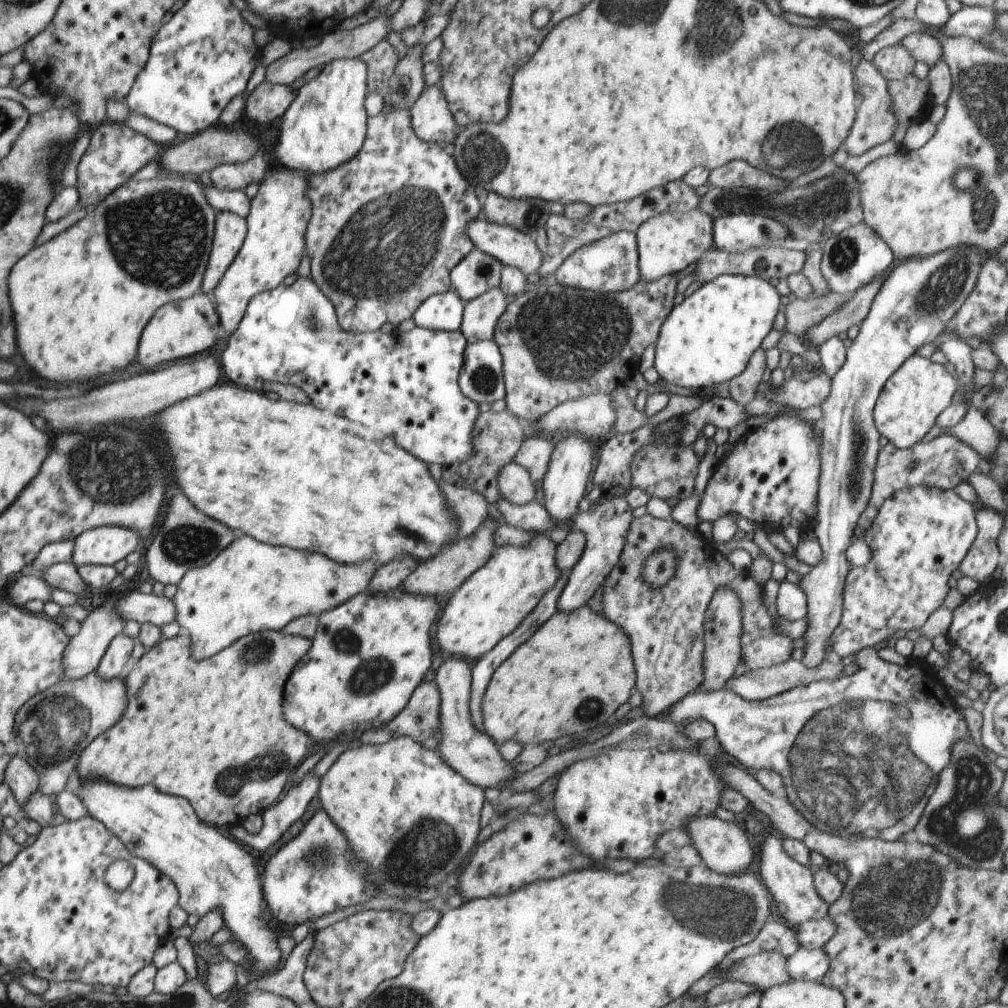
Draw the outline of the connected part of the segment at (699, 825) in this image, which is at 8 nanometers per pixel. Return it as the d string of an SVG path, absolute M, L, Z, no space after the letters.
M714 815L706 816L706 818L692 818L682 829L688 832L692 845L703 859L704 866L716 874L732 876L742 870L749 870L748 868L753 862L754 851L742 826L740 827L734 822L724 822Z

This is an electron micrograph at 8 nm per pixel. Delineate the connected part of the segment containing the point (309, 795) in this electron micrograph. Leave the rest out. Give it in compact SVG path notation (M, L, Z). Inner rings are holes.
M306 774L302 781L288 790L272 808L262 813L263 826L258 835L248 834L242 825L228 828L230 834L258 852L272 849L284 832L304 815L310 801L318 795L320 782L321 778L316 774Z

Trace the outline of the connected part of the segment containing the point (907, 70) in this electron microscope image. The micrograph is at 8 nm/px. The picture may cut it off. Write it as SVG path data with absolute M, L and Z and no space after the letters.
M899 43L881 49L871 62L880 70L886 81L902 81L913 74L917 61L907 48Z

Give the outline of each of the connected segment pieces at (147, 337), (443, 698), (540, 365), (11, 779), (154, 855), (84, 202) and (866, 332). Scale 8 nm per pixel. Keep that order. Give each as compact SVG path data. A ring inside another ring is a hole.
M194 294L191 298L176 300L166 305L166 310L150 322L141 335L141 349L138 354L138 362L146 370L155 369L166 362L174 362L178 358L194 356L196 352L204 352L212 348L220 334L220 324L214 308L214 297L212 294Z
M445 657L444 662L438 672L436 672L436 682L440 693L440 726L441 732L439 745L436 748L438 756L457 771L468 782L480 786L482 789L492 787L496 789L504 788L508 780L516 776L516 771L512 768L511 762L506 762L499 752L499 747L488 737L484 730L478 730L474 726L472 710L470 710L470 692L472 692L473 663L460 657Z
M670 274L652 282L641 279L623 292L600 293L564 287L550 280L510 300L493 338L502 356L507 411L535 433L538 420L568 400L596 392L611 394L624 385L639 370L645 349L657 341L664 320L674 307L677 284L676 274Z
M13 756L13 760L10 761L9 768L5 772L4 783L9 784L17 798L17 802L22 804L22 814L24 816L26 816L24 806L26 806L28 798L34 792L38 792L40 781L38 772L28 764L27 760L20 758L20 756Z
M82 778L78 798L84 802L86 810L92 819L99 822L117 835L122 843L146 862L152 863L162 874L168 875L177 884L180 892L179 906L182 906L188 915L206 916L210 910L218 908L224 920L224 928L230 930L233 940L242 942L242 946L248 950L248 971L257 979L266 978L270 974L276 974L278 963L281 961L282 952L276 946L276 936L268 928L266 920L262 918L262 906L264 906L264 894L262 894L262 876L258 874L252 856L236 842L232 836L220 832L214 826L204 824L204 820L197 815L190 802L178 796L164 794L154 786L142 786L142 788L126 788L112 784L102 778Z
M107 121L99 125L93 130L90 146L78 163L76 190L80 198L80 207L90 210L100 205L149 162L158 160L161 156L160 144L148 139L144 134L135 132L122 123Z
M956 246L942 250L934 256L927 258L912 258L904 264L894 266L887 280L882 284L882 290L876 294L874 302L868 312L868 316L859 325L860 333L852 346L847 349L846 362L831 379L830 394L822 402L822 418L820 420L822 430L821 440L821 472L819 477L817 522L814 524L815 537L823 551L822 562L812 568L805 576L790 578L799 588L804 590L808 600L808 628L804 632L804 662L808 668L816 668L829 655L826 653L826 644L831 640L836 626L840 623L843 606L843 593L845 581L851 567L848 563L846 552L852 545L855 536L854 530L858 525L860 514L866 510L868 500L872 493L874 483L874 468L880 451L878 433L873 420L873 411L882 393L884 384L888 378L900 368L910 356L915 354L918 348L934 343L948 324L950 318L960 310L960 306L970 297L975 288L981 267L986 259L982 250L975 250L972 246Z

